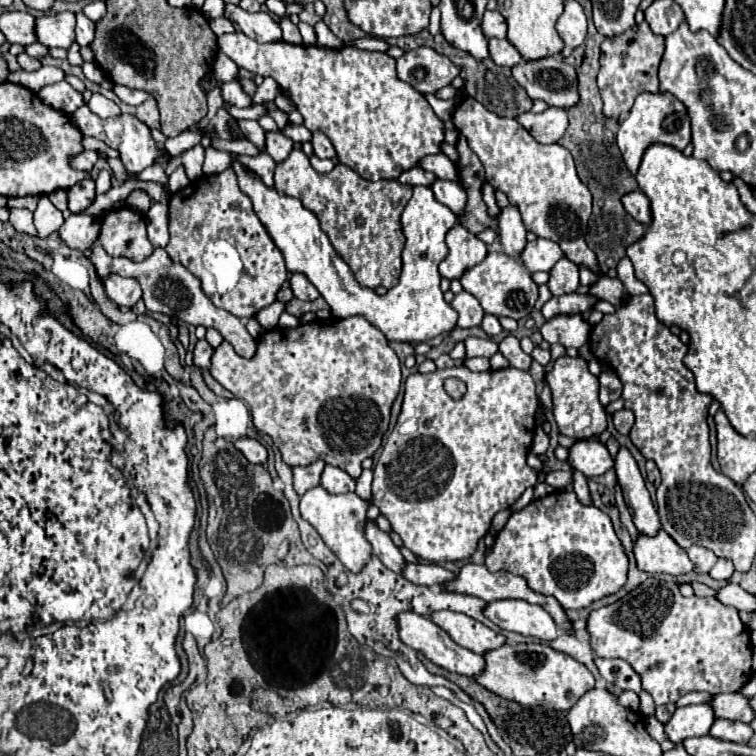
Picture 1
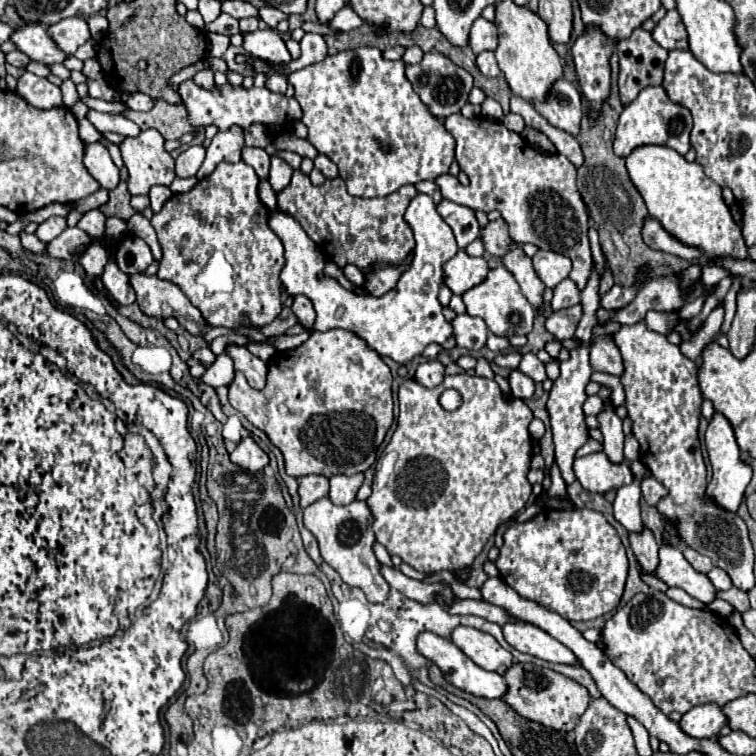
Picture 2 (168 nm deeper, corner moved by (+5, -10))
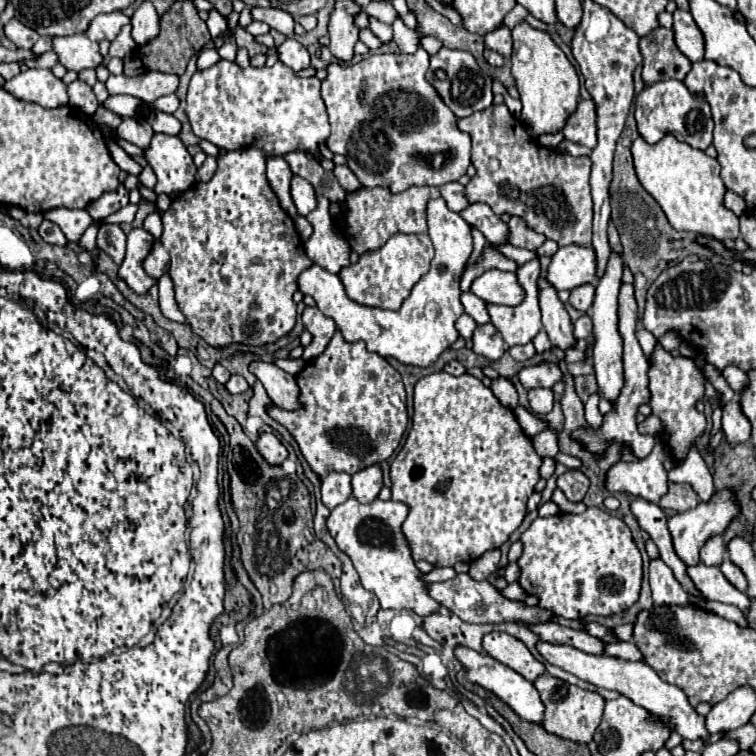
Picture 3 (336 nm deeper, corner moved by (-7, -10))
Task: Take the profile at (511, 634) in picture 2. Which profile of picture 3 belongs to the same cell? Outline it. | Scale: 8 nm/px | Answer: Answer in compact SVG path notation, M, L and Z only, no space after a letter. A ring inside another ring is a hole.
M540 642L538 650L542 652L542 656L554 664L564 668L566 672L598 686L598 688L608 688L608 690L616 690L622 696L628 696L634 704L646 708L648 712L666 718L674 724L676 732L686 738L686 740L702 740L704 746L710 740L708 728L706 728L706 716L700 716L694 706L688 702L688 696L678 688L672 686L668 682L664 682L648 664L644 662L628 662L628 660L620 660L620 658L610 658L610 656L594 656L594 654L584 654L572 646L560 646L560 644L548 644L548 642Z

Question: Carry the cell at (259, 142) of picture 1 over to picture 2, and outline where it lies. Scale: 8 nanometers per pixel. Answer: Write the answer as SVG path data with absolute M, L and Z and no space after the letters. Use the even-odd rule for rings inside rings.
M244 146L242 150L242 160L248 162L258 178L268 178L268 168L270 168L270 156L264 148L254 148L254 146Z

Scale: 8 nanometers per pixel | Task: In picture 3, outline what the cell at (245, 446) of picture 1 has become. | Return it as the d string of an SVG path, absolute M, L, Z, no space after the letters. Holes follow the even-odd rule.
M260 434L258 442L256 442L260 454L270 462L270 464L282 464L288 456L288 450L282 446L282 442L274 436L274 434Z

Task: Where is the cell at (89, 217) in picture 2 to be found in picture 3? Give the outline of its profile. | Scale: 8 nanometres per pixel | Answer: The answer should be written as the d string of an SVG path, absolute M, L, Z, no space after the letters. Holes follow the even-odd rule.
M102 224L98 232L98 248L104 250L120 266L126 254L126 234L118 224Z

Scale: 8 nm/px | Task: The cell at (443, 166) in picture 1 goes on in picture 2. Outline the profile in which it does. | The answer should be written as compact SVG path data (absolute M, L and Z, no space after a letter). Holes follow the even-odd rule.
M452 114L444 126L456 140L456 160L468 174L470 184L462 186L456 176L442 174L434 180L442 196L472 210L498 210L508 222L514 242L530 242L540 250L568 256L572 260L570 278L578 290L584 290L592 274L592 252L588 242L588 212L582 196L578 196L574 164L562 154L536 152L520 134L486 118Z

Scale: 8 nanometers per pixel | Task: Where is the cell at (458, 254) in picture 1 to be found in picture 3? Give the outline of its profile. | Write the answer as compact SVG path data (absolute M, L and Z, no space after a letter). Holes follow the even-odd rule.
M486 270L472 282L470 288L478 298L490 304L504 304L504 306L518 306L524 298L524 290L518 284L516 274L502 272L502 270Z

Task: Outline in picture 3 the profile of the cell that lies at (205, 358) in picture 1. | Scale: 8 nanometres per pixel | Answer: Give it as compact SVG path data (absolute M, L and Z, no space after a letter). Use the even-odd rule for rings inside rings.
M232 376L232 378L228 380L226 388L228 388L230 394L240 394L240 392L246 392L250 386L248 386L248 382L246 382L242 376Z

